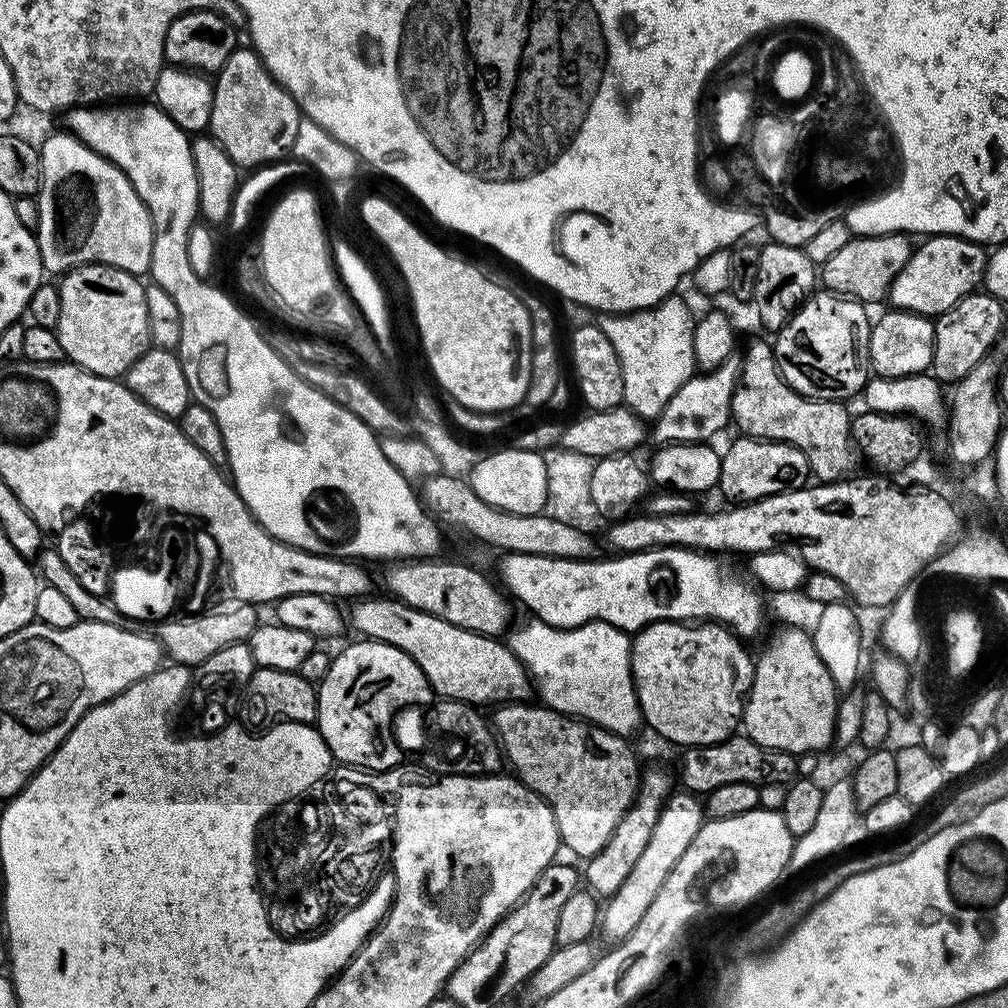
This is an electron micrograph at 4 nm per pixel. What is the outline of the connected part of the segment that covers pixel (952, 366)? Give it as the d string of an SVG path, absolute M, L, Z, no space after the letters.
M973 290L962 297L948 310L935 317L934 352L930 372L944 386L955 385L957 380L966 378L978 362L996 345L1004 324L1005 301L994 298L983 290Z

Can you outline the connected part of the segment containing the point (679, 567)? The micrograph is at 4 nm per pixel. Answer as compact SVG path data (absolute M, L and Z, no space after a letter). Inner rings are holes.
M658 547L648 548L642 552L629 552L627 554L616 554L612 557L613 560L602 560L603 558L582 559L582 560L567 560L564 557L558 556L539 556L534 553L518 553L512 551L505 551L500 557L500 576L504 579L503 587L507 589L513 597L517 596L530 611L537 621L546 623L554 628L570 629L576 627L582 627L586 623L592 623L595 620L600 620L602 623L610 623L616 628L620 628L621 631L627 634L635 634L640 629L645 628L647 624L653 624L659 620L679 620L681 622L719 622L732 629L739 637L745 637L747 632L750 636L756 636L760 632L759 624L764 620L764 612L766 613L766 604L760 596L747 584L744 580L739 580L736 576L731 576L730 573L724 572L724 568L719 564L715 555L709 554L705 551L696 551L690 548L678 548L678 547ZM744 618L750 618L754 623L745 630L742 627L741 621Z

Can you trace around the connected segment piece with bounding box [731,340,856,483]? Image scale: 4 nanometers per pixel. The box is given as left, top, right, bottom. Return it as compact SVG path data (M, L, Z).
M754 341L742 354L739 384L731 401L731 419L743 435L793 444L807 456L811 475L821 483L843 479L854 466L851 411L839 400L809 400L794 391L779 372L773 345Z

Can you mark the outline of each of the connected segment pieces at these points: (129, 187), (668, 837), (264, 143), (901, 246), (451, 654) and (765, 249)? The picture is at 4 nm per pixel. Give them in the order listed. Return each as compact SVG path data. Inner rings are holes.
M61 130L39 145L40 188L36 190L36 224L34 235L38 242L45 273L63 274L80 264L109 264L133 274L148 272L152 249L152 219L147 206L138 198L130 178L117 164L87 148L71 132Z
M681 792L682 794L673 793L670 799L665 801L665 804L660 809L660 818L656 821L654 826L654 834L650 834L650 846L646 846L646 850L642 854L642 858L638 858L638 863L630 872L630 877L626 878L626 882L622 884L615 894L607 899L605 910L603 907L600 926L604 928L605 934L614 938L613 940L623 940L627 938L635 930L636 926L642 920L642 913L640 910L648 910L651 903L657 900L661 895L660 891L665 891L668 875L676 867L677 862L682 857L688 855L688 849L692 847L692 840L696 837L696 831L701 827L704 821L704 808L700 804L695 795L688 792Z
M238 46L230 54L230 58L220 67L214 76L214 106L210 114L208 128L213 140L223 142L232 152L236 160L244 164L253 164L257 160L267 159L269 156L279 155L284 146L296 140L298 126L302 113L294 102L294 98L285 90L276 79L266 70L255 48L251 46Z
M903 233L879 234L875 237L851 237L820 268L820 282L827 290L847 294L864 304L884 300L890 285L913 254L913 247Z
M364 598L353 603L352 624L360 631L361 637L369 640L379 640L382 644L389 644L410 657L416 663L417 669L428 679L428 684L437 692L437 697L446 700L462 700L465 704L481 706L480 704L499 705L501 702L524 702L533 695L534 684L525 664L511 651L507 643L491 636L479 636L465 628L454 626L442 618L429 612L419 612L409 604L395 598L376 600Z
M768 242L760 248L758 262L758 286L752 300L756 304L756 316L772 334L785 328L792 315L808 301L818 288L818 268L807 256L804 248L795 248Z

